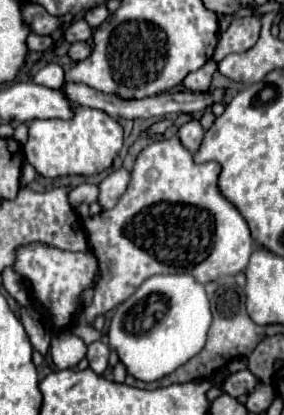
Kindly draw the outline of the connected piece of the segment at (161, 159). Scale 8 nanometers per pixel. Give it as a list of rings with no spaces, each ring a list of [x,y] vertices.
[[[169,137],[161,141],[153,141],[147,145],[135,161],[131,171],[131,183],[125,195],[111,211],[101,211],[99,215],[85,219],[85,231],[89,249],[99,259],[101,277],[95,285],[93,301],[85,307],[87,323],[93,323],[95,317],[105,315],[119,303],[123,303],[137,287],[157,273],[189,273],[199,283],[217,281],[219,277],[237,275],[249,263],[253,253],[253,239],[249,235],[247,221],[237,211],[237,207],[227,201],[219,191],[219,163],[195,163],[189,149],[185,149],[179,137]]]

